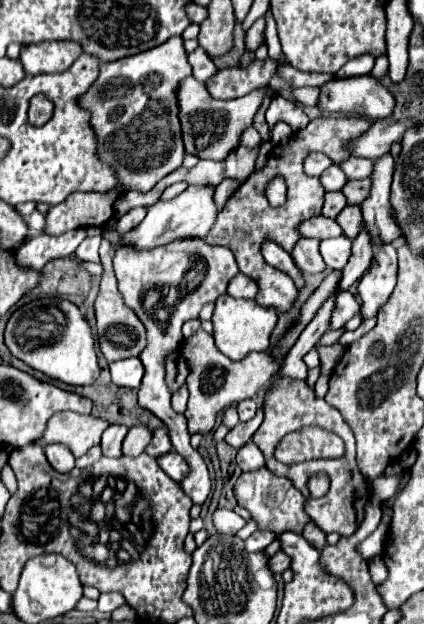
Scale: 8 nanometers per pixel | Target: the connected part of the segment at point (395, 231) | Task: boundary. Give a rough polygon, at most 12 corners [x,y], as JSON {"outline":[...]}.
{"outline":[[394,158],[374,160],[360,204],[374,248],[402,236],[388,200]]}

